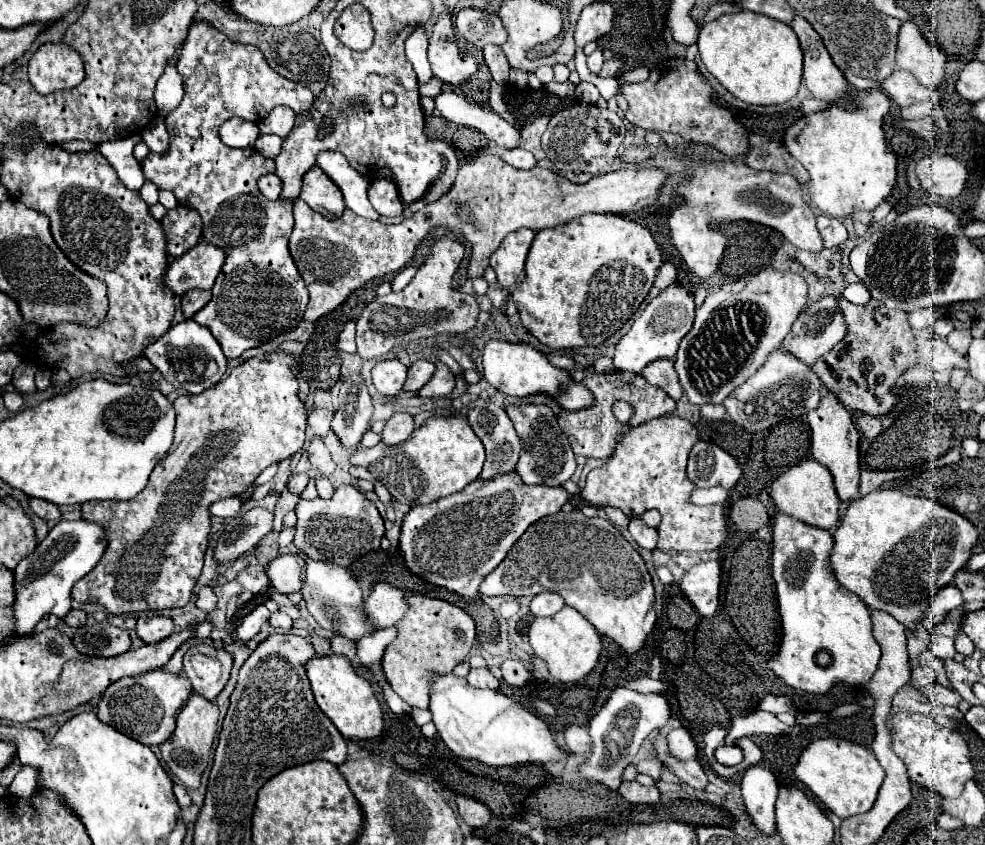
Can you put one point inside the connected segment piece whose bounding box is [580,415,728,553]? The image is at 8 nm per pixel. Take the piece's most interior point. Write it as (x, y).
(647, 471)

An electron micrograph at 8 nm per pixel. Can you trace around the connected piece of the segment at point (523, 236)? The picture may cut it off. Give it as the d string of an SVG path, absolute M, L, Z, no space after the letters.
M530 229L512 231L500 243L500 247L490 255L490 267L496 271L498 283L502 287L512 289L516 285L516 279L524 269L524 261L532 239L534 239L534 233Z

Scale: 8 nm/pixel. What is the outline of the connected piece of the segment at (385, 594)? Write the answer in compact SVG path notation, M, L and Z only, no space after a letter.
M376 583L368 599L364 601L364 621L378 629L392 627L396 621L402 619L406 609L408 605L398 587Z

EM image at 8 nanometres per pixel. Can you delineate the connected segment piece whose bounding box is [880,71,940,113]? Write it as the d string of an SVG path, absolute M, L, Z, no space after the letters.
M894 71L888 79L884 79L884 83L880 83L880 87L888 95L888 99L894 101L898 107L908 107L920 102L928 103L932 113L933 108L940 102L938 91L922 85L908 71Z

